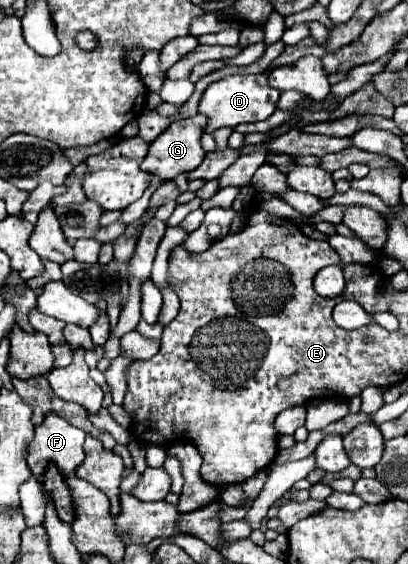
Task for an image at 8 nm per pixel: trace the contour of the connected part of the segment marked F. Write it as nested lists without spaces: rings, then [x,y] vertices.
[[[50,412],[44,418],[44,424],[36,426],[34,430],[34,440],[28,446],[28,466],[32,470],[32,474],[38,478],[46,472],[48,464],[56,464],[58,470],[64,476],[70,476],[76,472],[76,468],[84,462],[86,454],[84,454],[84,440],[86,440],[86,432],[72,426],[70,422],[66,422],[62,416]]]

